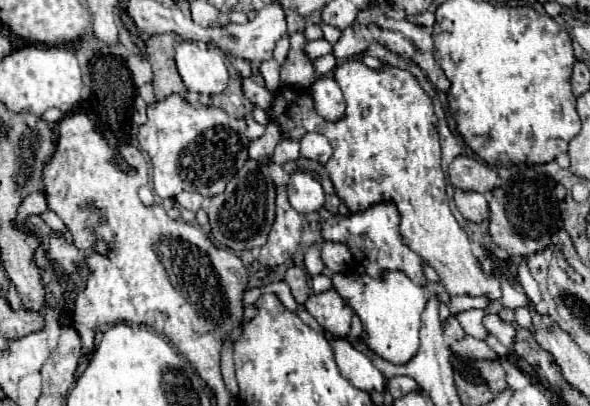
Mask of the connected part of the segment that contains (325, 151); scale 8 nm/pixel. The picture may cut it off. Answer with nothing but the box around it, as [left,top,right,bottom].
[300,132,332,164]

